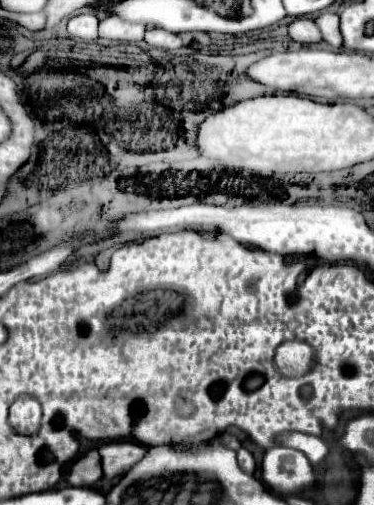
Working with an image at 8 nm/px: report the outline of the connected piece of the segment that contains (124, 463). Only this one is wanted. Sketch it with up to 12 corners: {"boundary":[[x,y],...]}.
{"boundary":[[127,441],[99,449],[103,475],[115,477],[143,459],[147,447]]}

